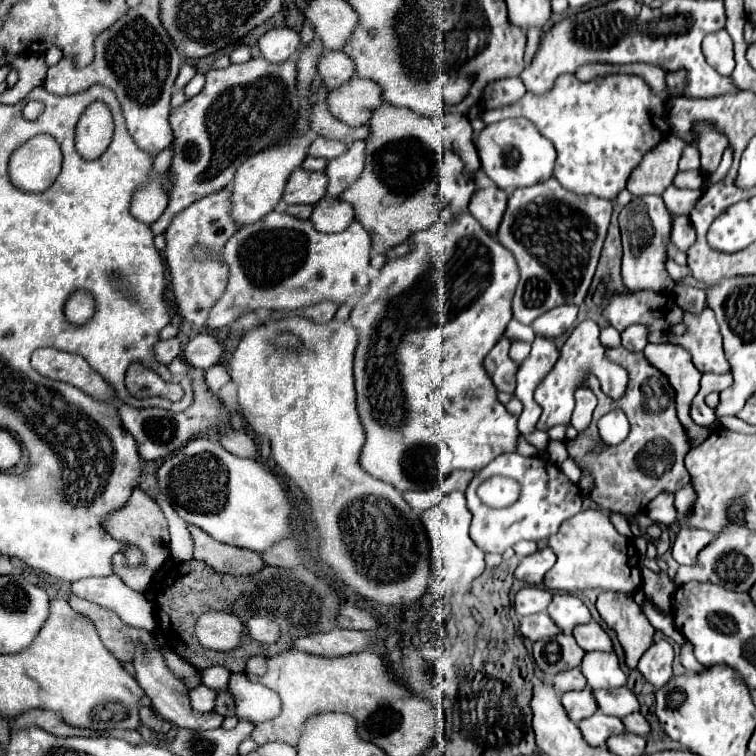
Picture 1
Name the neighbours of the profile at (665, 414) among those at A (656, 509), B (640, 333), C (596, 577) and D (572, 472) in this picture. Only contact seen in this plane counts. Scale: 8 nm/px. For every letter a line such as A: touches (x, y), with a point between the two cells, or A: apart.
A: touches (657, 496)
B: touches (630, 350)
C: touches (601, 509)
D: touches (574, 463)

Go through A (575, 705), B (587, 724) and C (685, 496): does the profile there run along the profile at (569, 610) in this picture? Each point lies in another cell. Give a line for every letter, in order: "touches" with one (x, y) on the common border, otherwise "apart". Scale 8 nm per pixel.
A: apart
B: apart
C: apart

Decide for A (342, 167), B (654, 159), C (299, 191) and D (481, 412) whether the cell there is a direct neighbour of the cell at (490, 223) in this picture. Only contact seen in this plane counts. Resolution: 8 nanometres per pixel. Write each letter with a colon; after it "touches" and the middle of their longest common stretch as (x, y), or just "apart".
A: apart
B: apart
C: apart
D: touches (479, 222)

